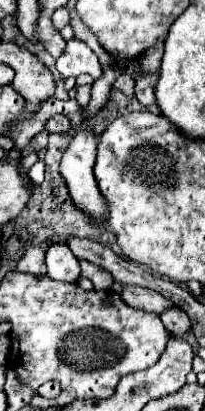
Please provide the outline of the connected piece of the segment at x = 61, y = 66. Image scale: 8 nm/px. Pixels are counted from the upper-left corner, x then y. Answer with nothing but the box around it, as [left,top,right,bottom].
[57,38,101,80]

